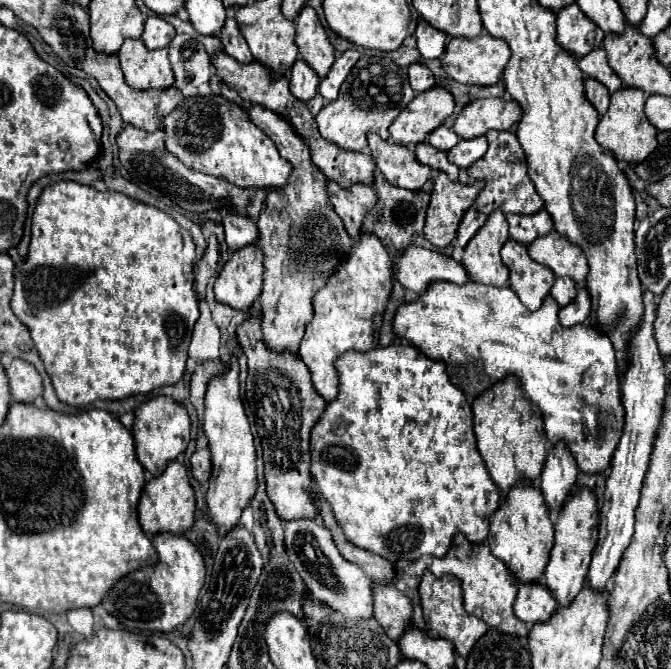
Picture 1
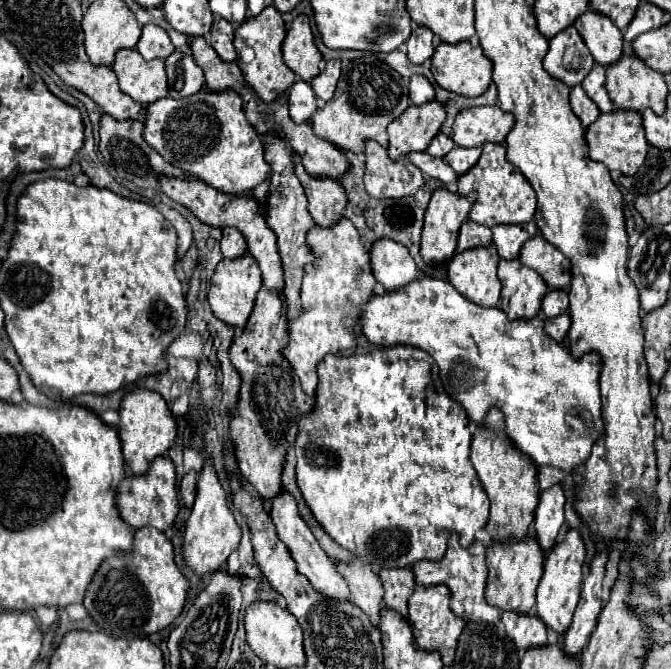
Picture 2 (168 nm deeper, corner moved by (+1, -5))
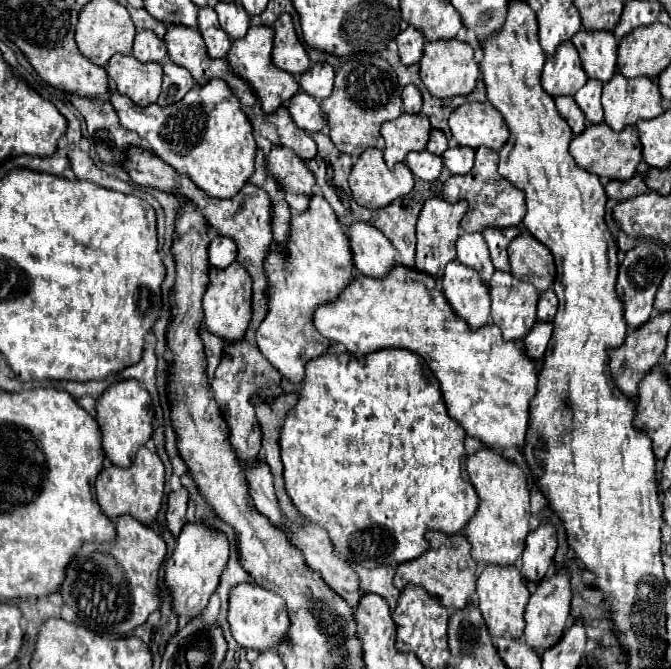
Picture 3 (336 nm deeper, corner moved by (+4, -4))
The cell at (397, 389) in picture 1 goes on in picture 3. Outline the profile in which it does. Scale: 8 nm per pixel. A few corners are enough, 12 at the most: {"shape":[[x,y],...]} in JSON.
{"shape":[[408,350],[326,352],[284,486],[376,568],[458,532],[466,432]]}

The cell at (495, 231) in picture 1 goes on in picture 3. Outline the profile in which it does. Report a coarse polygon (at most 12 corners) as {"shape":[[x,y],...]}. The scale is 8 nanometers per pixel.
{"shape":[[458,260],[442,292],[470,330],[488,324],[488,288]]}

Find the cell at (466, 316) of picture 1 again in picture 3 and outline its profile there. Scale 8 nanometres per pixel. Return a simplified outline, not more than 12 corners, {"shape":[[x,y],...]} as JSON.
{"shape":[[348,228],[352,284],[314,328],[356,358],[404,348],[448,416],[522,448],[536,362],[472,332],[432,276]]}

